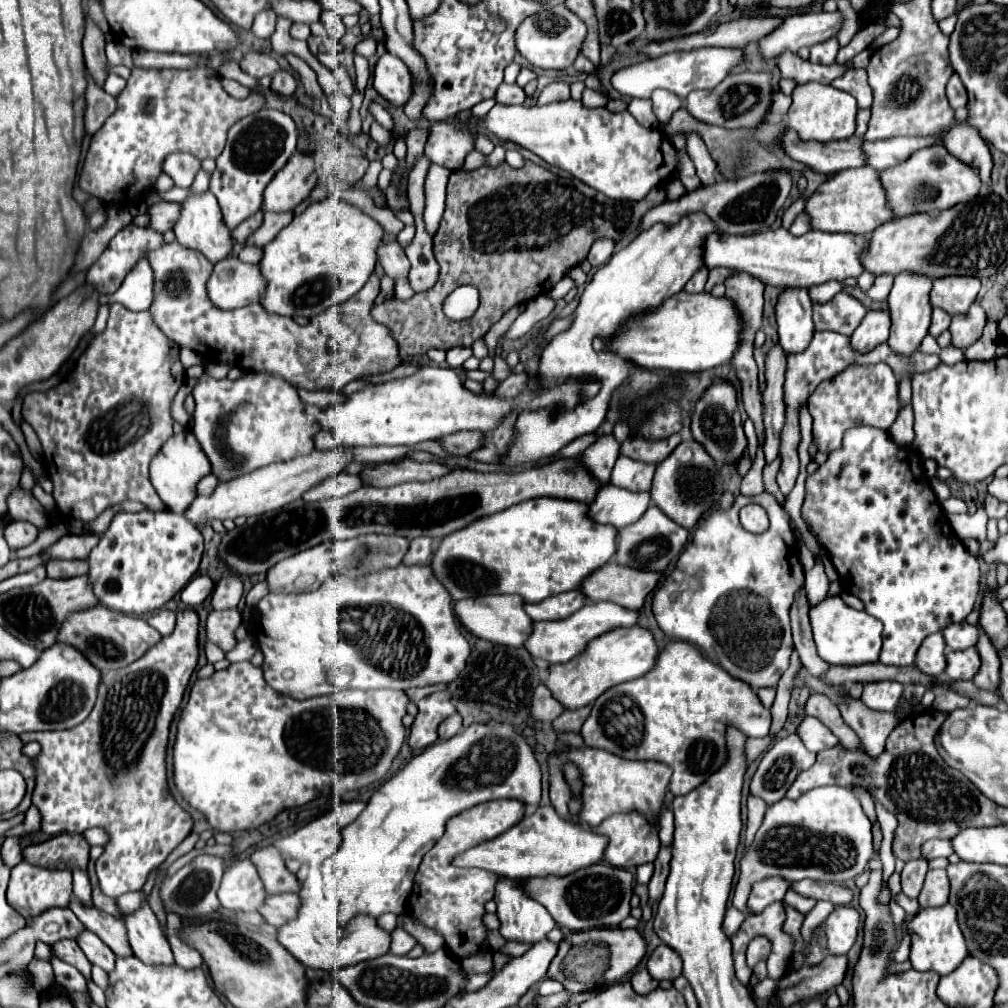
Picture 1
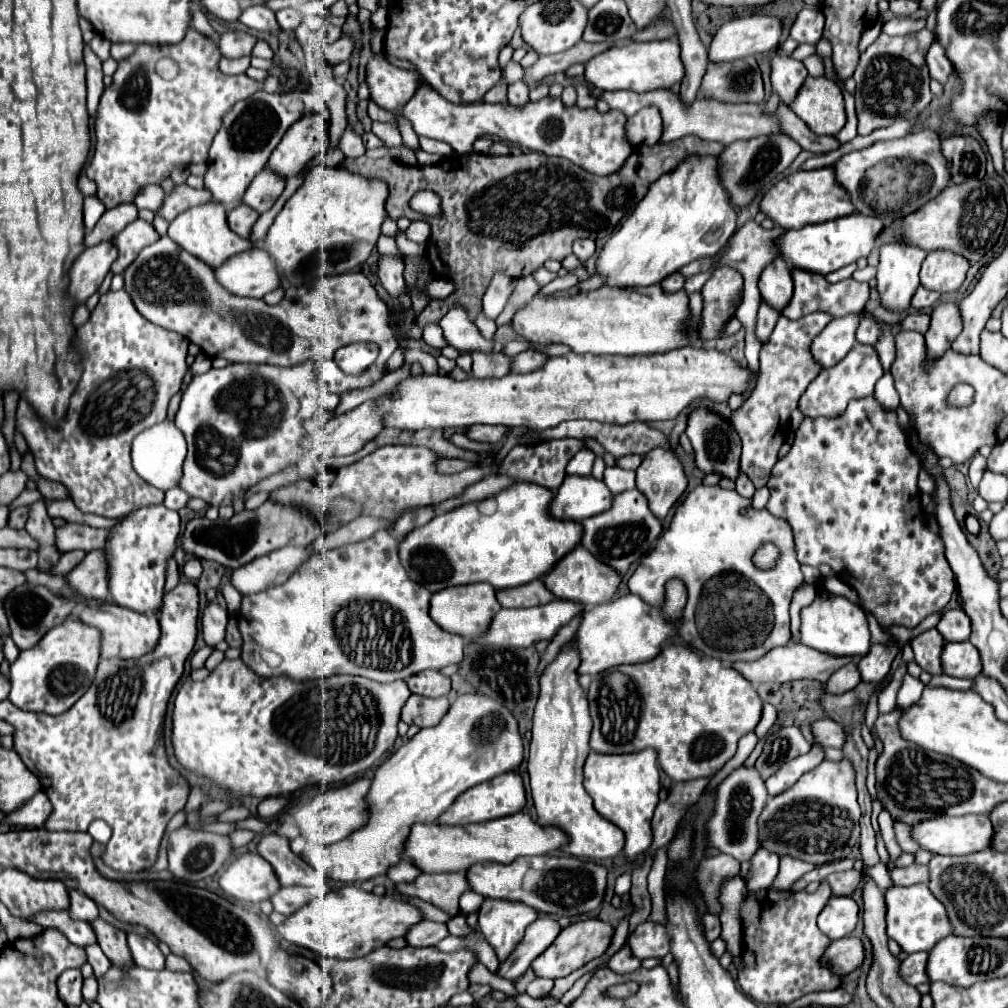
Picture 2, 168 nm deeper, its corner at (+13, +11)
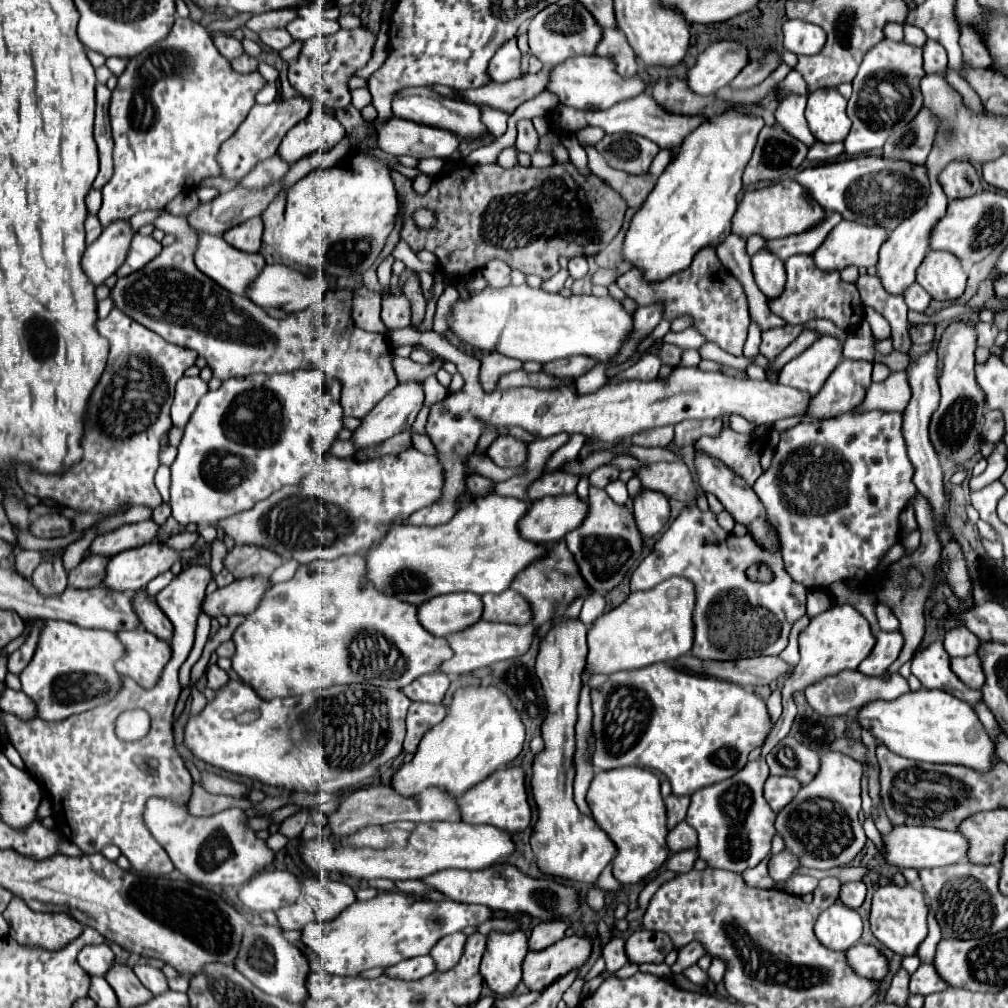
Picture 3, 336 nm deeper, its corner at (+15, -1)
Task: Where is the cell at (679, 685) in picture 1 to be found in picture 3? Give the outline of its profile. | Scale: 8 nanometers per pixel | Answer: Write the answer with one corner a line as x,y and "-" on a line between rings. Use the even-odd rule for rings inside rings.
651,664
639,670
615,672
603,684
603,690
593,690
593,728
597,748
593,754
595,770
611,770
621,766
641,766
663,772
673,786
673,794
691,796
699,788
735,776
747,764
751,750
761,748
773,728
765,700
753,690
725,682
712,676
697,676
675,670
669,664

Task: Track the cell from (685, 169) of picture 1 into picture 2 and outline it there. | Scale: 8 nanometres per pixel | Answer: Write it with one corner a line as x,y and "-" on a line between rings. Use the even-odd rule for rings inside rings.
615,90
615,92
603,92
601,98
613,110
621,110
627,116
633,116
635,112
639,112
639,108
643,108
647,104
659,106
661,116
663,116
661,142
673,142
673,140
679,140
687,134
693,134
693,136
699,136
703,140
717,140
725,146
729,146
737,140
751,140
757,136
785,134
775,112
765,112
765,108
759,104
715,104
715,100
699,100
699,96
697,96
697,100
689,108
685,108
681,104
679,96
675,96
671,90
655,90
655,92
645,92
645,94

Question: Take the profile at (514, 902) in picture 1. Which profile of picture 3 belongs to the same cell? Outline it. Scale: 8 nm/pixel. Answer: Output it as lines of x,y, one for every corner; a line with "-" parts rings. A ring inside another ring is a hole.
523,930
513,934
491,932
481,960
481,976
497,996
509,996
521,982
521,964
527,954
527,936

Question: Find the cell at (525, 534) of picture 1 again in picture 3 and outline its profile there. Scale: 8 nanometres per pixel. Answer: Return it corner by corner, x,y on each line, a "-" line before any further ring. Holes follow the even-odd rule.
491,494
485,498
475,498
459,508
459,512
441,526
409,526
409,524
393,524
389,532
373,544
363,556
365,556
365,576
367,580
383,594
397,596
403,602
409,604
423,604
425,600
449,594
449,592
473,592
473,594
501,594
509,588
513,576
529,564
529,560
537,560
541,552
545,552
545,546
541,544
529,544
529,540
521,540
517,536
517,520
521,520
521,514
525,514
525,508
529,504
517,498

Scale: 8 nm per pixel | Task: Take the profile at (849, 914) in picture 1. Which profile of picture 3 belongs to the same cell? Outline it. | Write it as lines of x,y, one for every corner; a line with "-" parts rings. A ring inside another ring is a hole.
839,902
821,912
815,924
817,940
829,950
843,950
843,952
849,950
859,942
861,932
863,932
863,922
859,912

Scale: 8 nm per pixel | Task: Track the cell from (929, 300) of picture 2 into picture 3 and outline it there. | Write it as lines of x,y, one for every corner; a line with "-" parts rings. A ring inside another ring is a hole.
913,282
913,284
905,290
903,298
905,298
905,304
909,306
909,310
917,310
917,312
925,312
925,308
927,308
929,302
931,302
931,296
929,296
917,282

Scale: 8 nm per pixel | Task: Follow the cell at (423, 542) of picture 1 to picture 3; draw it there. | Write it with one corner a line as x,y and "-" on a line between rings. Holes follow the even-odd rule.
407,327
400,330
389,331
387,339
393,348
404,345
423,346
425,350
431,350
435,356
445,356
449,358
451,362
455,362
459,374
463,376
465,384
459,392
447,396
445,400
437,402
431,406
431,412
429,412
429,418
427,418
427,424
425,424
425,432
427,436
431,438
435,450
439,452
437,460
443,468
443,474
445,474
445,484
443,484
443,494
441,494
441,500
437,500
435,504
427,506
427,508
421,508
417,510
413,516
409,516
407,524
413,524
413,526
439,526
439,524
445,524
453,518
453,514
461,508
461,498
465,496
467,488
465,488
465,480
467,476
475,474
475,470
471,470
467,464
465,464
465,458
471,456
471,454
479,454
477,452
477,442
479,442
479,436
485,428
483,420
477,420
473,414
471,414
471,406
475,402
479,402
483,396
485,396
485,390
481,388
481,382
479,382
479,368
481,368
481,362
479,358
475,356
467,356
465,352
457,350
455,346
449,344
449,340
445,340
443,336
439,336
437,332
425,332
425,334
419,334
411,327

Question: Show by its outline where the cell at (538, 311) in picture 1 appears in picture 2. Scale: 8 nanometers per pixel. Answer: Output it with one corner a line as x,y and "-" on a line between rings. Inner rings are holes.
573,274
557,276
553,282
549,282
547,286
543,286
543,288
539,290
539,294
549,296
549,294
555,294
555,292
561,292
561,290
569,290
569,288
573,288
577,282
579,282
579,280
577,280
577,276
573,276

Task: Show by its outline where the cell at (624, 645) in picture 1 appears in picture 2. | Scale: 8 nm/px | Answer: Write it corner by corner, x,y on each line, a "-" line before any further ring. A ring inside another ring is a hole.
671,580
667,584
667,600
663,610
655,610
643,600
639,600
635,594
627,594
623,598
611,600
607,604
593,606
583,612
583,620
579,624
579,630
573,636
575,648
579,650
581,664
577,668
577,674
599,674
607,668
619,666
619,664
637,664
647,662
655,658
663,646
663,642
675,634
673,626
669,626
667,618
677,620
681,616
683,604
687,600
687,592
683,588
681,580

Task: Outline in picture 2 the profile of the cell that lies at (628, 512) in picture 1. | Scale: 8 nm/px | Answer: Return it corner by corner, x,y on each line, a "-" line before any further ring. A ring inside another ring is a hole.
565,476
549,512
559,520
583,522
611,508
611,502
613,494
603,480
595,480
593,476

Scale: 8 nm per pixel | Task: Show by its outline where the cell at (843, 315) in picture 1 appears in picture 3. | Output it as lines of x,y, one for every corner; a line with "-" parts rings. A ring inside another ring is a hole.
797,254
785,260
785,272
787,272
785,288
777,298
769,300
769,308
773,314
781,316
787,324
805,324
815,318
827,318
837,328
849,330
863,320
863,304
857,286
843,282
837,270
833,272
821,270
815,266
811,254
803,254
803,256

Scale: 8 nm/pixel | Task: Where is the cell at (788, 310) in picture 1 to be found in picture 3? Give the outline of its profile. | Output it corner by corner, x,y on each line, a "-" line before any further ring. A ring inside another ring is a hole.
761,248
751,258
751,270
759,290
769,300
771,296
781,294
781,286
785,286
785,268
783,268
783,262
773,252
769,252
767,248

